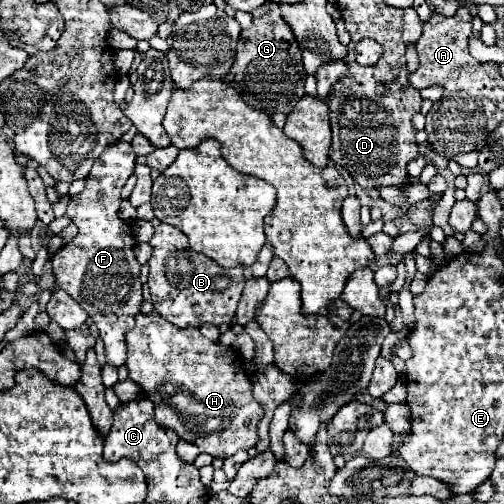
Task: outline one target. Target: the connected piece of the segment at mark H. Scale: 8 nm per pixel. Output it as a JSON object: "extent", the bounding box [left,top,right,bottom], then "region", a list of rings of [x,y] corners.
{"extent":[127,312,263,458],"region":[[[157,312],[135,316],[135,330],[127,332],[127,368],[129,378],[139,382],[145,396],[155,404],[155,418],[165,428],[173,428],[181,440],[197,444],[201,452],[213,458],[231,458],[237,450],[247,450],[259,442],[257,424],[263,418],[261,404],[251,394],[251,382],[241,370],[233,348],[207,340],[199,328],[177,328]]]}

